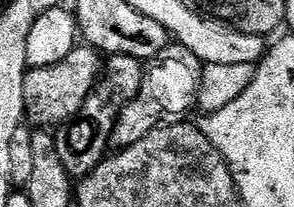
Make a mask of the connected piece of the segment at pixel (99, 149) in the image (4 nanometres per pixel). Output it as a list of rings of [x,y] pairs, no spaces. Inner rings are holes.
[[[108,56],[100,79],[86,98],[86,102],[80,107],[79,119],[96,127],[96,137],[86,141],[85,144],[72,144],[72,136],[67,132],[69,130],[67,127],[60,126],[55,129],[58,158],[62,158],[66,170],[73,178],[89,176],[100,165],[110,148],[114,122],[118,114],[122,114],[124,107],[140,92],[145,71],[145,65],[133,56]]]

